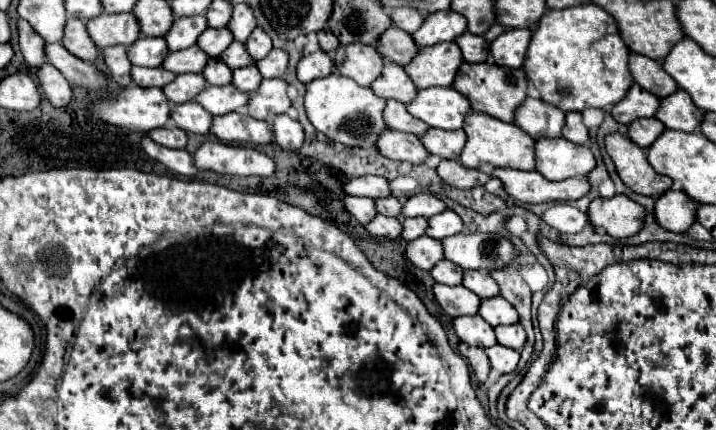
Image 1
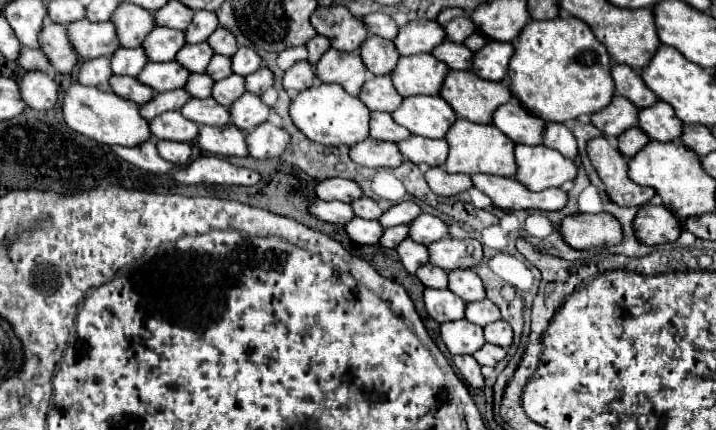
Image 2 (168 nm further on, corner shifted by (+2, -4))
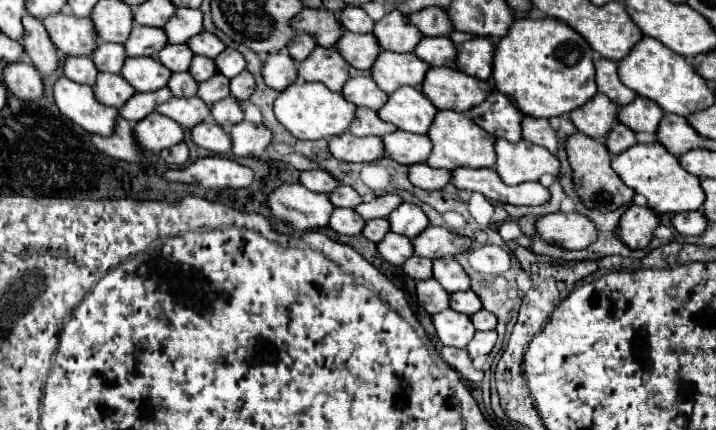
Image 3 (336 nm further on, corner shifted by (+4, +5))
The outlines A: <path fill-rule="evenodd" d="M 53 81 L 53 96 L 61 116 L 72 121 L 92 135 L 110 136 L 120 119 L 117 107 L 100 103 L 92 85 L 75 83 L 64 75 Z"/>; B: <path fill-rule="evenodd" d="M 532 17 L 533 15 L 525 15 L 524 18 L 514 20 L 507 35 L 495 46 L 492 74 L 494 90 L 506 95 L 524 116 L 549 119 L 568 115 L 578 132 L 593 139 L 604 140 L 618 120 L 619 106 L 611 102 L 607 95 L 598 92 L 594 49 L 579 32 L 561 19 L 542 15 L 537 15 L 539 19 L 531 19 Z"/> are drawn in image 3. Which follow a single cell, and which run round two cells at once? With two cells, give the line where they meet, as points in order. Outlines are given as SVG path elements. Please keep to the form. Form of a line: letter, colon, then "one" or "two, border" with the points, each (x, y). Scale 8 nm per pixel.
A: one
B: two, border (598, 92), (584, 104), (574, 108), (568, 115)

